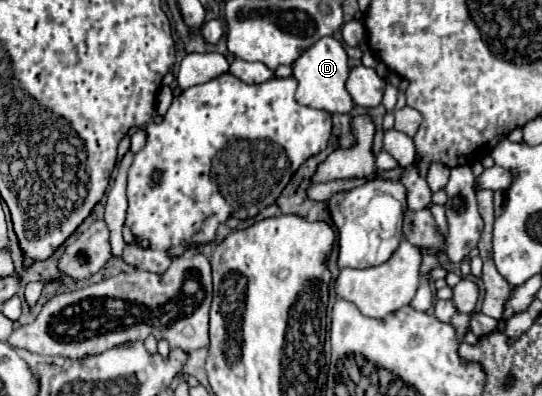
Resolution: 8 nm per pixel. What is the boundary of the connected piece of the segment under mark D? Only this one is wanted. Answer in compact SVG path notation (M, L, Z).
M326 36L324 40L318 40L308 52L304 52L296 64L292 66L294 78L298 80L298 92L296 100L300 104L306 104L310 108L326 110L330 114L350 114L354 108L354 102L346 90L346 80L350 74L348 56L342 44L334 36Z

